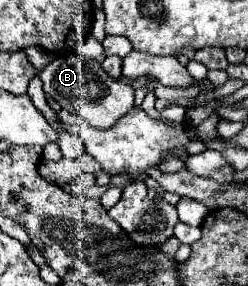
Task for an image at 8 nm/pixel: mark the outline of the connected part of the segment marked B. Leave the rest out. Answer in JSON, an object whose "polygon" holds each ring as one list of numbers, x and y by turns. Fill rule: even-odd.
{"polygon":[[80,55,56,57,40,71,40,79,46,95,50,95,60,107,70,107,74,115,98,129,112,129,134,107,134,87,122,79,112,79,106,75,96,59]]}

